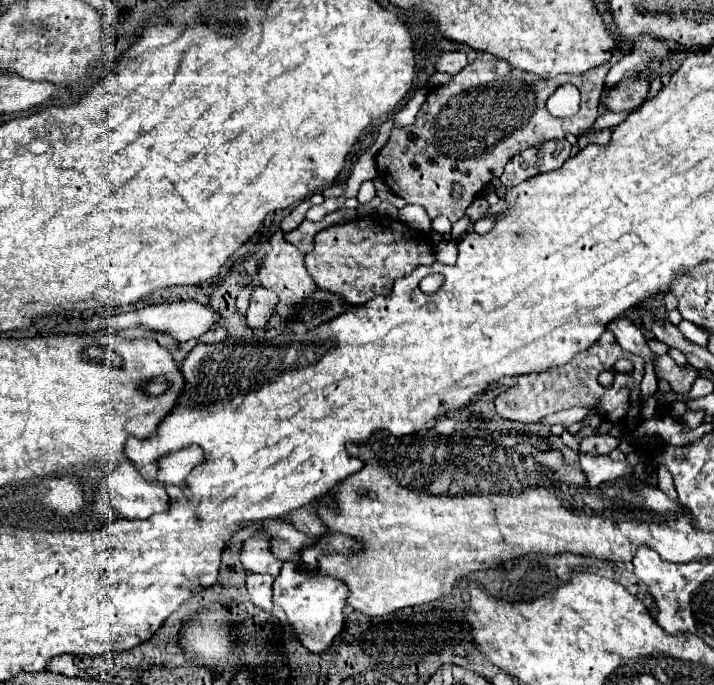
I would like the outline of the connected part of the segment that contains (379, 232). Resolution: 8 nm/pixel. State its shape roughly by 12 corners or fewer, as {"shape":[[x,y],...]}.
{"shape":[[382,214],[320,230],[306,270],[354,306],[432,262]]}

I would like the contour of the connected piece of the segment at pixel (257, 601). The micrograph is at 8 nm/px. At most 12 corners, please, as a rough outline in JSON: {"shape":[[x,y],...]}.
{"shape":[[248,574],[246,588],[254,606],[272,610],[268,574]]}

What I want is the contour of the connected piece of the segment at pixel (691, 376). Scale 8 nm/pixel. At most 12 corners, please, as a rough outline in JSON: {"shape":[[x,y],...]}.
{"shape":[[660,358],[656,374],[672,390],[690,390],[698,376],[690,364],[678,366],[674,358]]}

